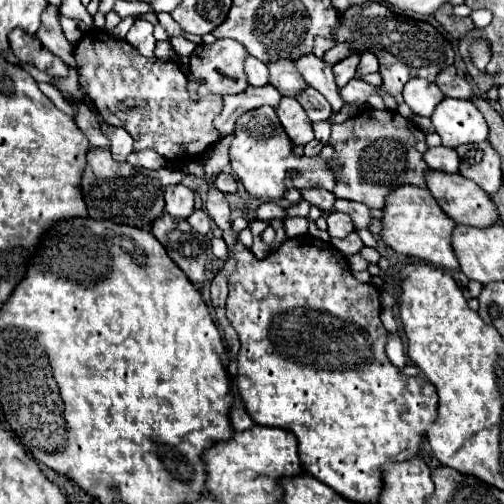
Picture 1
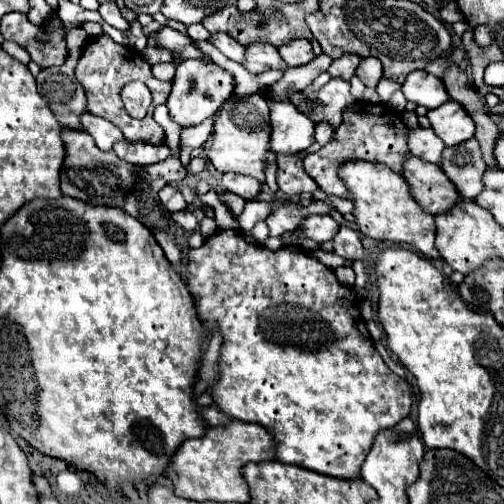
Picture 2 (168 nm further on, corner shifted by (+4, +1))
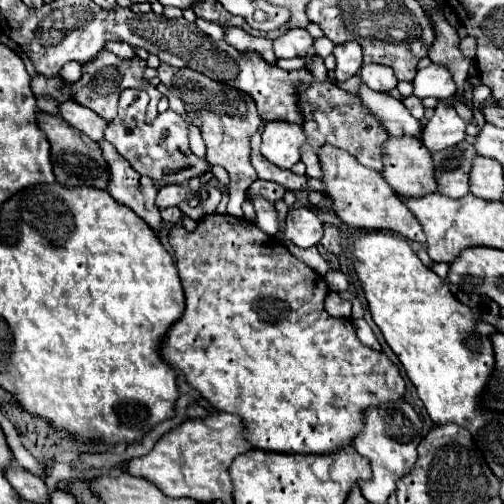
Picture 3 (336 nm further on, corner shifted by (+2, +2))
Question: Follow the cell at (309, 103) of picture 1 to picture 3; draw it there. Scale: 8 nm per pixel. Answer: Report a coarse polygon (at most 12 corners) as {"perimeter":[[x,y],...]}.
{"perimeter":[[327,37],[313,43],[313,51],[321,57],[331,55],[333,45]]}

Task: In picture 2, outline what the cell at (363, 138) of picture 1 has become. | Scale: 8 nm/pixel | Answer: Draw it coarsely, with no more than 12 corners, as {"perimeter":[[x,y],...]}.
{"perimeter":[[361,100],[303,168],[325,194],[351,160],[403,174],[409,154],[399,112]]}

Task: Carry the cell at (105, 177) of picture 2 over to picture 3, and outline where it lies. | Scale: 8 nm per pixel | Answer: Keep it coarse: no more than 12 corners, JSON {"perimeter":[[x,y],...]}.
{"perimeter":[[39,111],[59,183],[107,189],[101,147]]}

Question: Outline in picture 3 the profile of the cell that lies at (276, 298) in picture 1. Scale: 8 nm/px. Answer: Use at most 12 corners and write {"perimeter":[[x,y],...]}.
{"perimeter":[[247,219],[169,229],[159,347],[253,447],[325,453],[401,371]]}

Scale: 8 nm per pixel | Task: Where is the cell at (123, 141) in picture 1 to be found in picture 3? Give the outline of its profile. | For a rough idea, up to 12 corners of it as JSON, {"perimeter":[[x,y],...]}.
{"perimeter":[[75,101],[59,105],[59,115],[91,141],[103,139],[107,121]]}

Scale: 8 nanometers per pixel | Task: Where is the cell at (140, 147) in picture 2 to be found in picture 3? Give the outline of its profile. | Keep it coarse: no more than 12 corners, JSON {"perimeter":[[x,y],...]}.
{"perimeter":[[127,89],[105,139],[139,175],[187,183],[209,163],[167,109],[145,121],[149,97]]}

